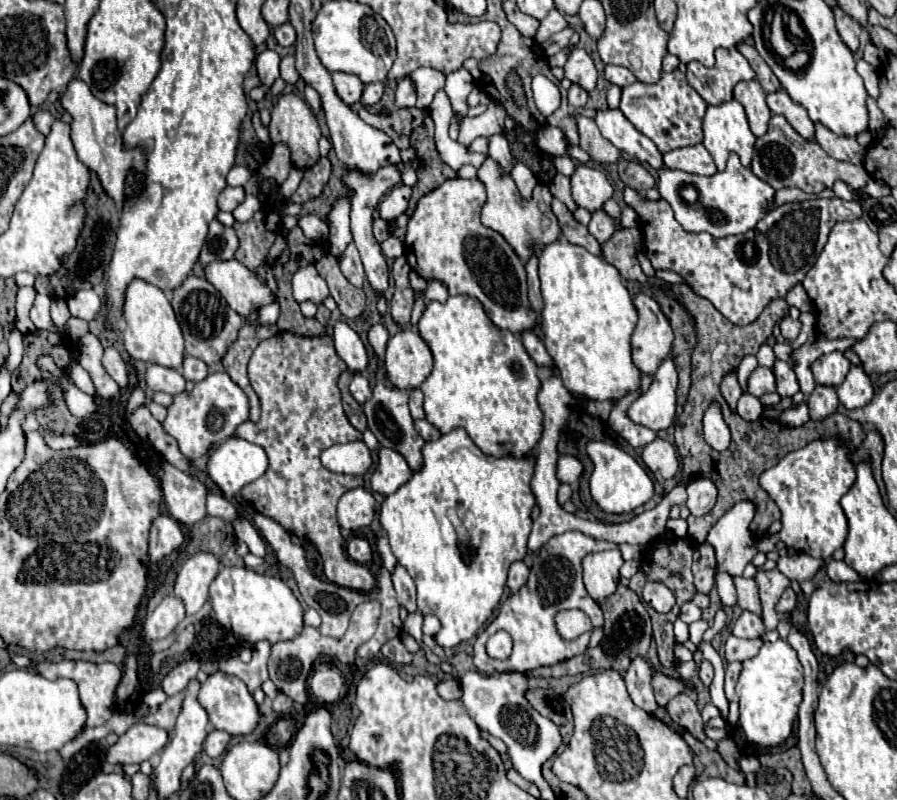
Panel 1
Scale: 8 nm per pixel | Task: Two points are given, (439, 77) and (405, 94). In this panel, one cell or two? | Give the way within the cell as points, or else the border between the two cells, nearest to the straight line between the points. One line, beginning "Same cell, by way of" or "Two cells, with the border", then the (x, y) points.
Two cells, with the border (409, 76), (412, 79), (414, 88), (416, 89), (417, 100), (415, 107)

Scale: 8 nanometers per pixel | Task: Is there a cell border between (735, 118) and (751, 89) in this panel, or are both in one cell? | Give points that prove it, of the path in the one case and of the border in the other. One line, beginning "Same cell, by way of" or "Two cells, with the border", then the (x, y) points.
Two cells, with the border (733, 99), (736, 99), (744, 107), (750, 125), (750, 130), (752, 131), (752, 134), (754, 134), (754, 136), (757, 137)

